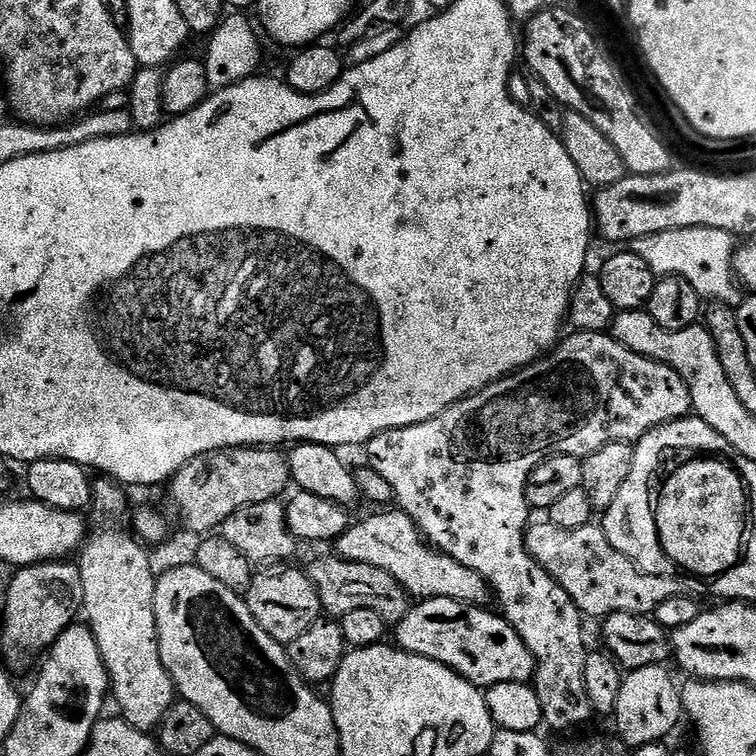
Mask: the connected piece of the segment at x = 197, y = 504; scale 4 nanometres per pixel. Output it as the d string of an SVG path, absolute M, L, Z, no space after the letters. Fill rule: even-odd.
M253 446L251 448L224 448L220 452L209 452L207 456L199 456L189 462L184 469L176 473L167 485L166 491L172 499L172 504L176 507L176 512L180 515L180 520L192 532L200 532L199 534L212 534L219 529L222 522L226 522L226 518L230 518L230 514L234 514L234 510L242 510L242 506L254 506L254 502L270 502L271 500L283 497L284 487L289 487L290 477L288 475L288 458L283 451L277 450L272 446Z

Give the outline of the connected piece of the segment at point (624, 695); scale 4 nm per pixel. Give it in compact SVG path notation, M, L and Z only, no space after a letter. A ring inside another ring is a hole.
M655 664L645 668L633 668L625 675L622 690L618 693L618 706L614 713L619 739L629 749L635 750L647 744L659 744L667 741L668 735L682 720L681 689L676 688L667 667Z

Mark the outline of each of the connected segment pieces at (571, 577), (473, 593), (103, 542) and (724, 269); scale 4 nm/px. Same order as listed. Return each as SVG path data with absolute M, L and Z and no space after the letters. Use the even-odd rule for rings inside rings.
M547 522L533 523L525 532L524 541L526 550L547 570L550 578L574 598L578 610L588 618L603 618L619 612L652 616L666 598L682 596L686 592L685 581L672 576L646 574L636 567L626 554L610 546L603 527L595 523L578 530L562 530Z
M380 510L377 516L368 516L357 524L356 521L349 523L348 529L334 542L335 555L341 560L362 562L366 566L378 566L386 570L386 574L394 577L412 598L450 598L477 606L489 603L490 589L482 574L474 574L474 570L462 566L462 562L454 562L454 558L433 548L405 512L388 511L392 510Z
M104 524L101 528L96 528L93 532L91 529L87 533L86 543L78 553L84 595L82 616L98 642L102 662L108 671L110 696L113 701L116 699L116 704L120 707L119 715L140 732L151 733L159 729L166 710L170 710L178 693L166 666L162 666L154 610L156 576L154 571L152 572L152 560L148 557L149 549L138 542L137 537L127 527L125 528L115 528L112 524Z
M713 228L670 230L641 240L633 240L630 244L631 251L646 261L646 266L654 270L657 278L681 276L686 278L686 282L690 282L690 286L694 286L694 290L698 290L698 294L705 301L729 306L739 305L742 299L742 288L736 279L734 267L737 247L737 237L731 232Z

